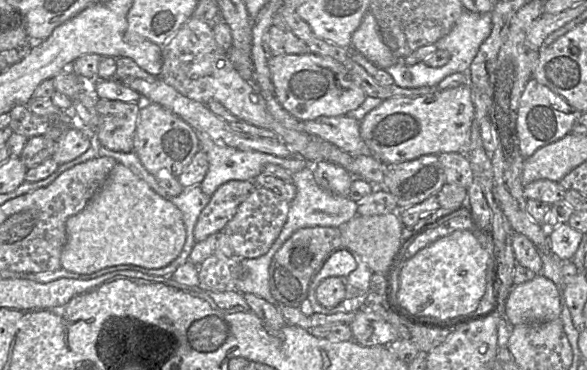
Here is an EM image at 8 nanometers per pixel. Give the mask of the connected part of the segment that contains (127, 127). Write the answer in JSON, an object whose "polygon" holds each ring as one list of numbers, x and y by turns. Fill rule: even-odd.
{"polygon":[[99,98,96,110,96,138,100,144,121,153,133,151,140,112,138,103]]}

